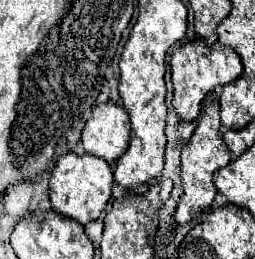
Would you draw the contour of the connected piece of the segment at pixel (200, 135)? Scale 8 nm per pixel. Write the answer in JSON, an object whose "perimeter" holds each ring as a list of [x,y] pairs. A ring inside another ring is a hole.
{"perimeter":[[[212,91],[202,103],[200,121],[196,125],[192,139],[182,149],[182,189],[184,189],[184,197],[180,199],[178,209],[174,213],[174,219],[180,225],[190,223],[198,213],[210,209],[210,205],[212,205],[212,201],[218,193],[218,189],[214,185],[214,173],[218,169],[226,167],[228,163],[230,163],[230,151],[220,137],[220,103],[218,103],[216,93]]]}

